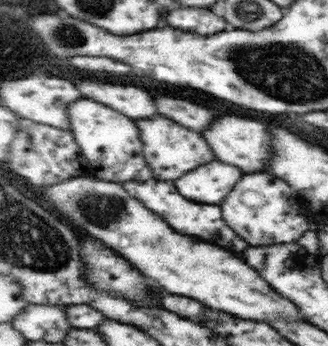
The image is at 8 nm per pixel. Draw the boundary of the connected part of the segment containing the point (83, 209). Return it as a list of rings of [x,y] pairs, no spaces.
[[[94,175],[81,176],[66,179],[61,183],[46,186],[43,193],[48,197],[55,210],[71,219],[76,229],[101,240],[121,256],[124,256],[151,281],[159,283],[163,289],[167,289],[173,295],[185,295],[191,299],[197,299],[205,305],[209,305],[210,311],[225,311],[231,315],[237,315],[241,319],[252,319],[258,322],[273,323],[279,318],[288,320],[299,319],[307,322],[302,313],[299,313],[293,300],[275,291],[264,276],[256,269],[243,263],[241,259],[233,257],[223,247],[215,247],[211,243],[195,241],[193,237],[185,237],[169,227],[169,223],[149,211],[144,203],[133,197],[122,183],[99,180]]]

